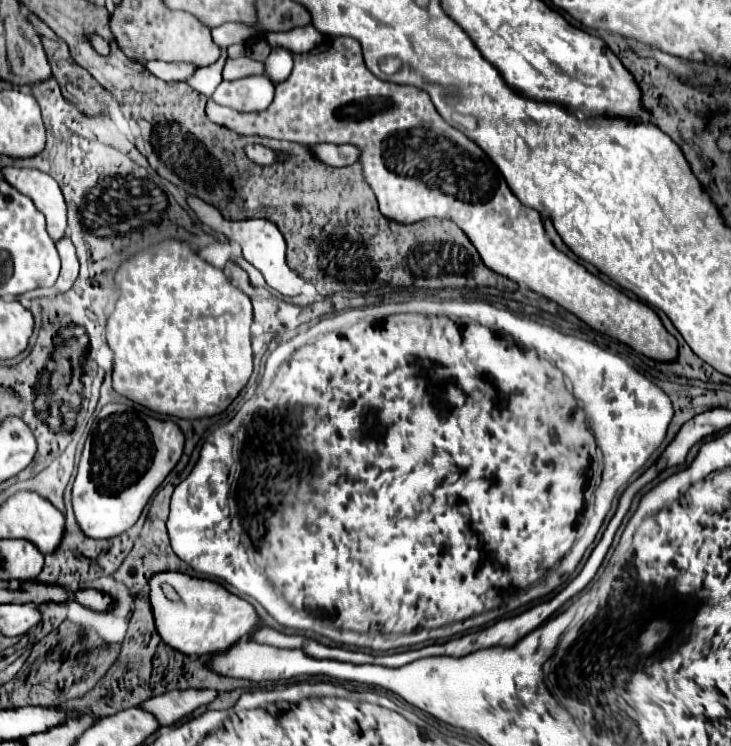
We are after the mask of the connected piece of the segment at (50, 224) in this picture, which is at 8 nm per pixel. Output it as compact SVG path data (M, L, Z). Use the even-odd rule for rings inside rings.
M1 168L3 178L29 196L47 218L47 232L59 240L67 228L67 208L59 184L45 172L33 168Z

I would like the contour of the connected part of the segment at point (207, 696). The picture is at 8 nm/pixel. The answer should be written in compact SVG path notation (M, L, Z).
M173 690L143 702L141 708L153 712L163 726L169 726L179 722L183 716L189 716L199 706L209 704L215 696L215 690Z

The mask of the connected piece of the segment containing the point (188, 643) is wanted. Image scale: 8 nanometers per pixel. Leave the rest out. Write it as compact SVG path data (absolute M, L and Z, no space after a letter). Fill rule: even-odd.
M161 572L151 578L151 606L163 642L187 656L223 654L241 640L251 640L263 626L263 620L247 600L227 592L215 582L197 580L181 572ZM165 586L171 586L179 600L167 598Z

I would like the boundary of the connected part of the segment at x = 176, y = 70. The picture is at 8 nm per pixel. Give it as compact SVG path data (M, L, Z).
M139 60L149 72L153 72L157 78L161 80L185 80L189 74L195 72L193 64L167 64L167 62L159 62L159 60Z

